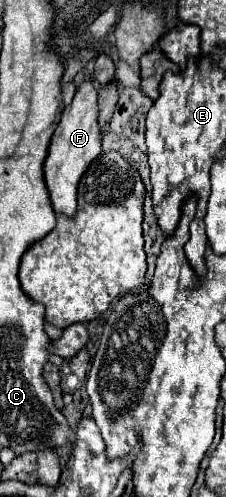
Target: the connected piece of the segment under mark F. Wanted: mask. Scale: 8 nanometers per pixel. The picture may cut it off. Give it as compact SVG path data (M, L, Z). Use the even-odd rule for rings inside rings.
M85 80L77 92L73 102L61 112L61 120L49 144L49 154L45 158L45 182L51 194L51 204L55 212L63 212L73 216L77 208L77 184L87 166L101 154L101 128L97 122L99 108L97 108L97 90L93 88L91 80Z

